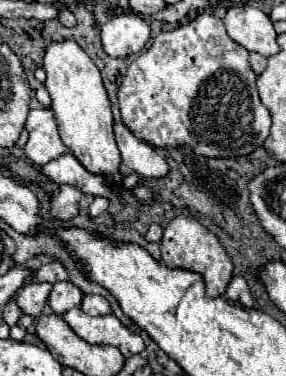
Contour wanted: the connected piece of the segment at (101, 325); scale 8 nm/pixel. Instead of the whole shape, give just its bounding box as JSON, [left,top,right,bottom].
[64,307,144,357]

